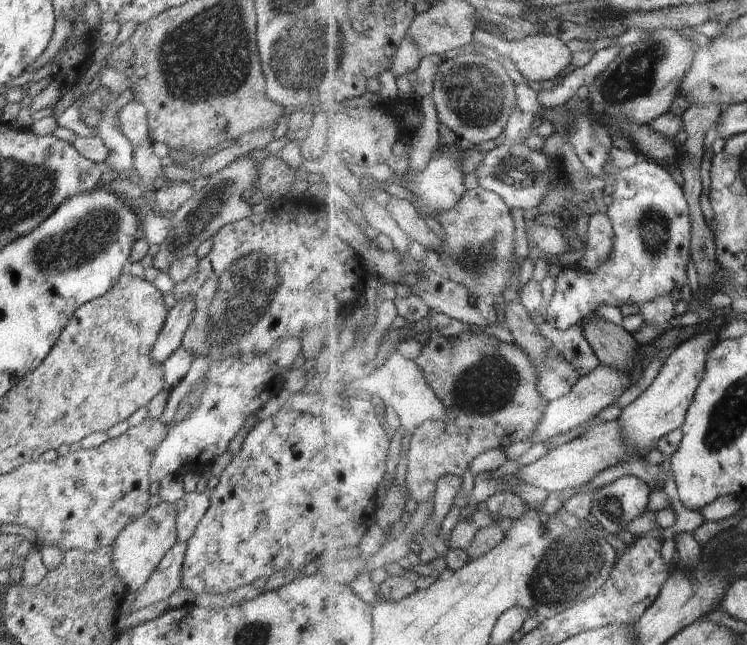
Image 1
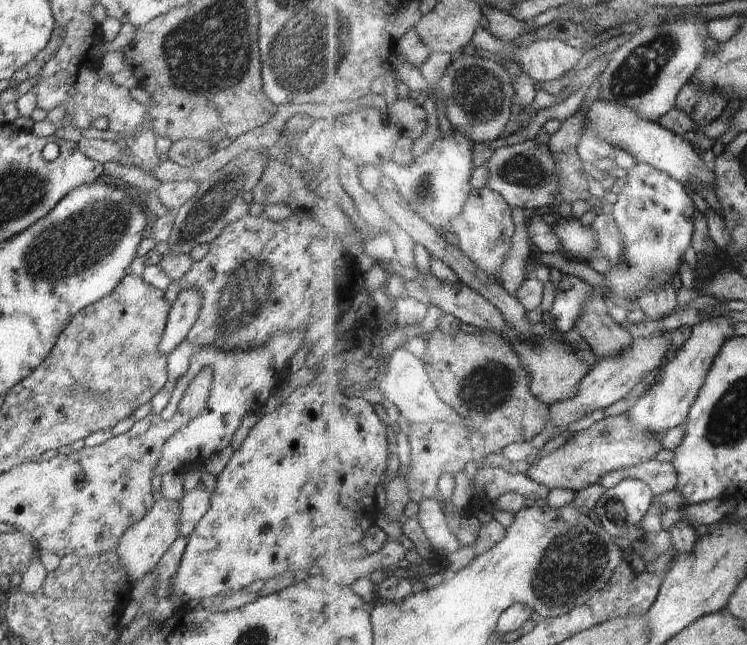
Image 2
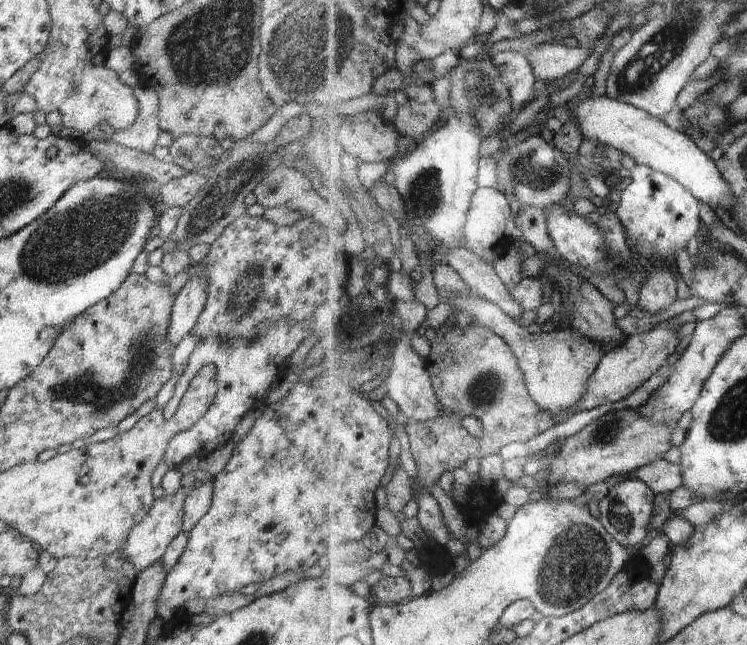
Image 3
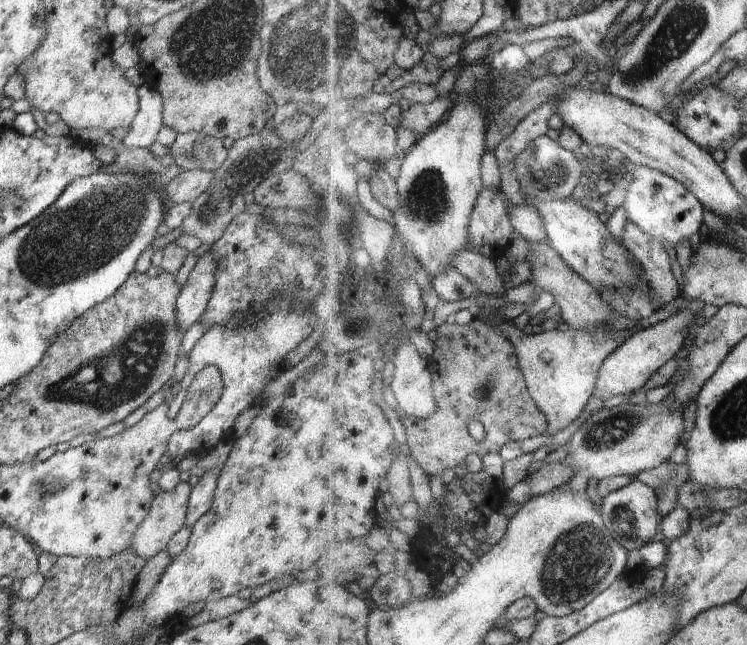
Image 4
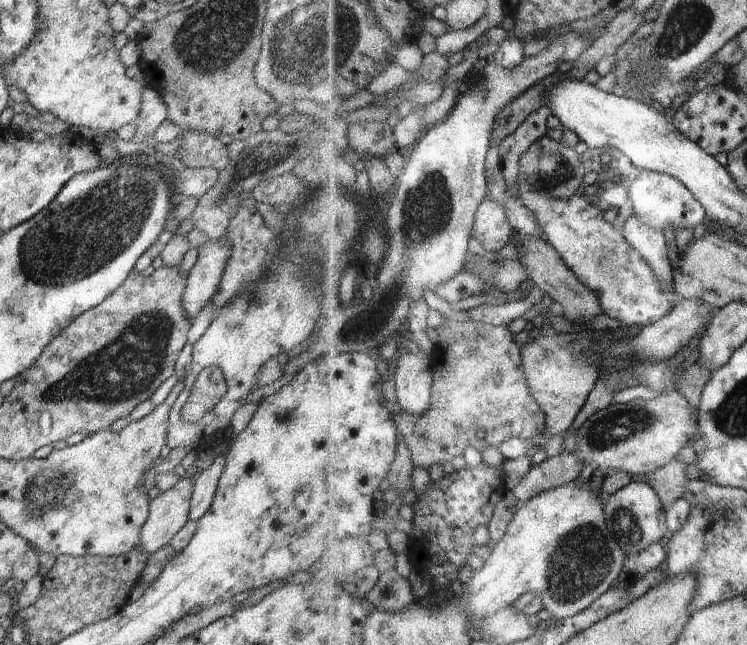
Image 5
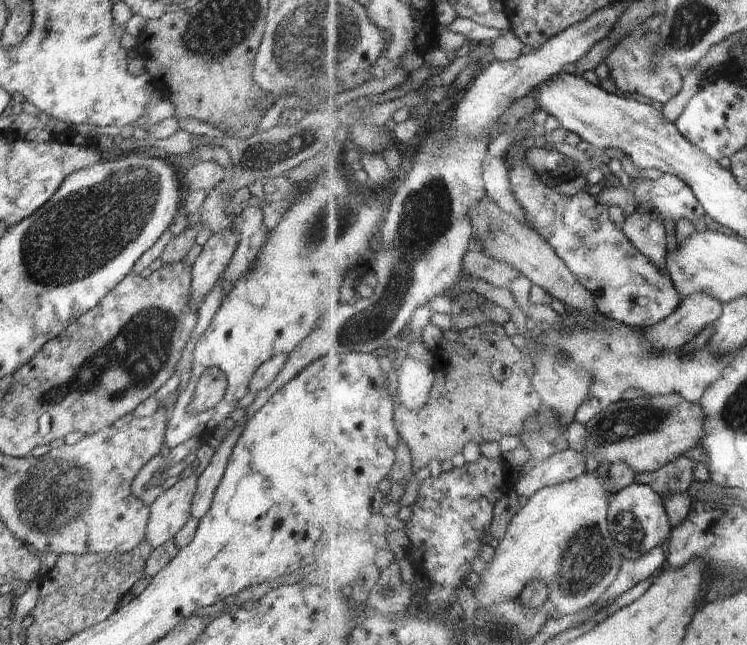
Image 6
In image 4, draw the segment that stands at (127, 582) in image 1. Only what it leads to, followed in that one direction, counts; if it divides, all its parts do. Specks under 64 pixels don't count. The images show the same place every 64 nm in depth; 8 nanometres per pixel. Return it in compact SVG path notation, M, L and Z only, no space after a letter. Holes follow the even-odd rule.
M180 481L174 490L153 497L148 516L134 532L131 548L145 561L167 548L174 534L186 526L190 483Z

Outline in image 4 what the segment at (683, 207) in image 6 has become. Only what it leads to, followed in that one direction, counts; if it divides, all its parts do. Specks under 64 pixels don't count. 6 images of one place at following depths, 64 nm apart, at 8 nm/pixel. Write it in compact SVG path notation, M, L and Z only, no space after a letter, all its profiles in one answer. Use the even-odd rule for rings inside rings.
M639 165L627 188L624 204L628 211L629 222L639 224L645 233L650 233L663 243L676 244L684 238L690 239L704 226L704 212L707 208L683 182L680 182L680 179L675 179L672 175Z

